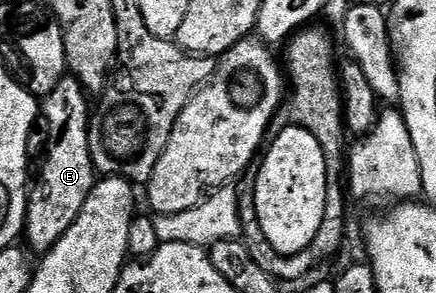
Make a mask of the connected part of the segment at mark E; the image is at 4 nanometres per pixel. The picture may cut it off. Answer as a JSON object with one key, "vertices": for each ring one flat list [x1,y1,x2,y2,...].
{"vertices":[[67,76,52,88,52,92,45,95,40,106,40,114,50,125,50,151,46,154,46,163,42,166,42,175,38,178,38,187,31,189,26,204,26,228,24,238,30,241,32,249,45,254,61,240,64,232,72,228,76,216,80,216,80,208,84,208,84,200,92,192,96,181,94,161,90,159,90,123,92,121,92,106,86,103,87,91,83,90,77,78]]}

